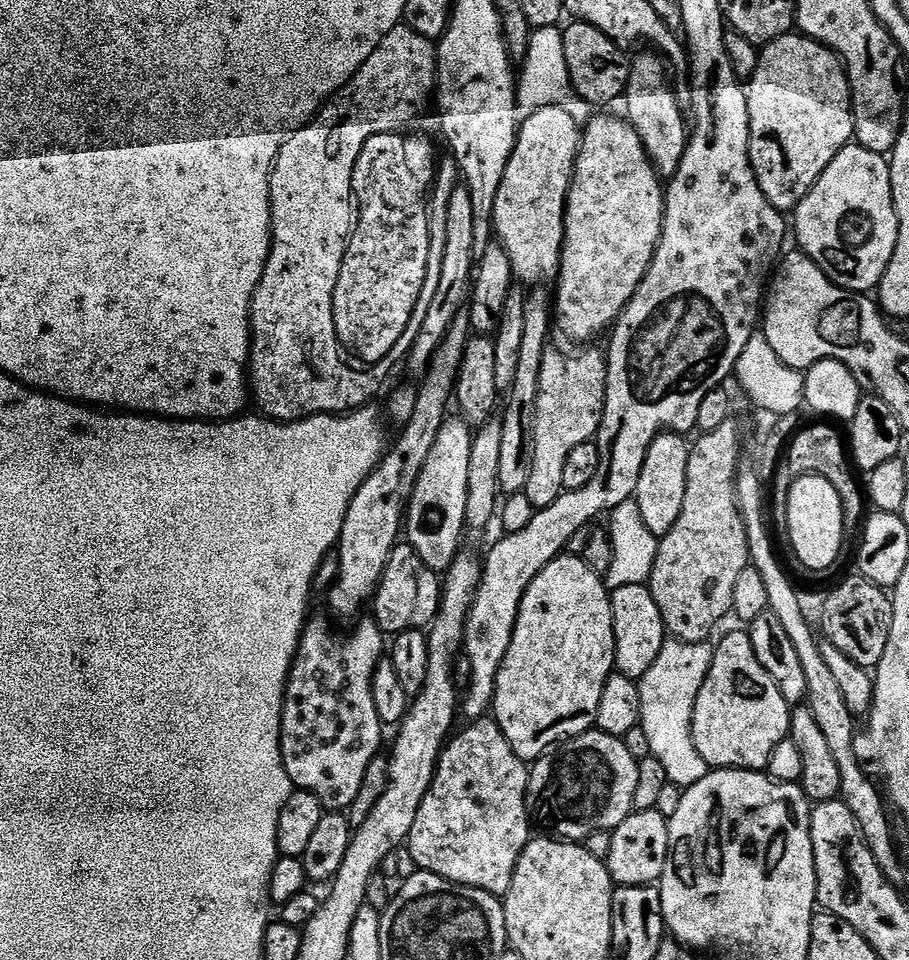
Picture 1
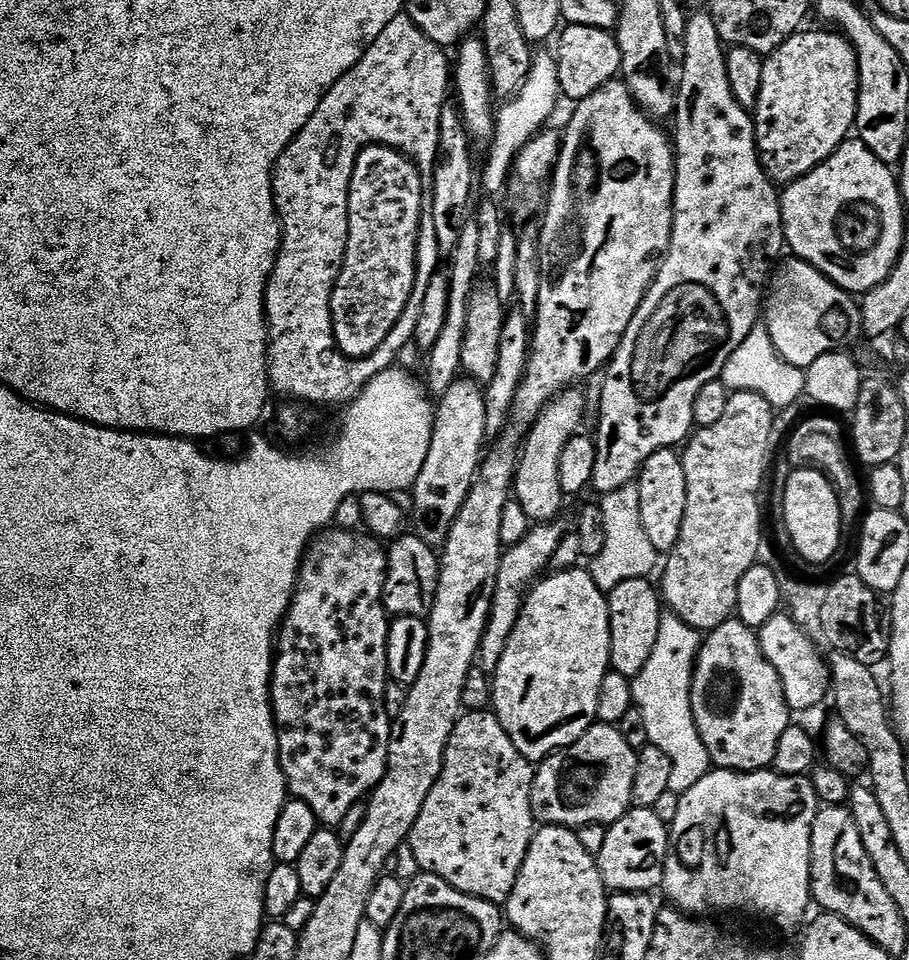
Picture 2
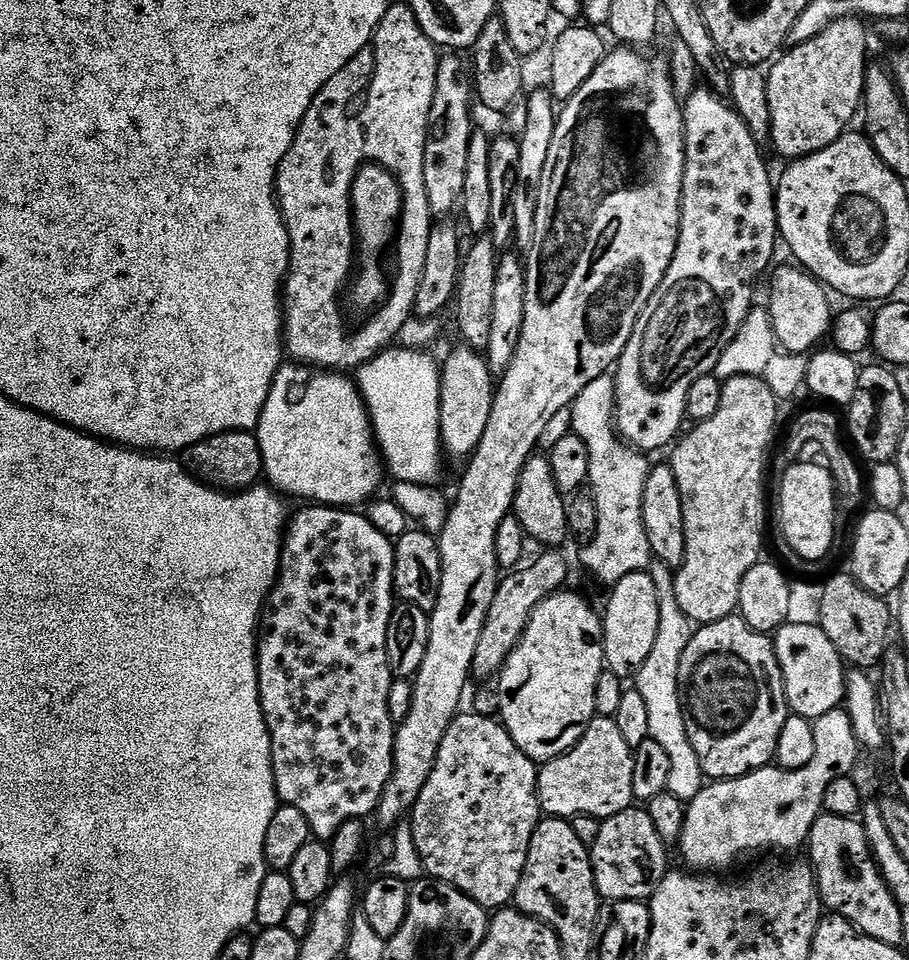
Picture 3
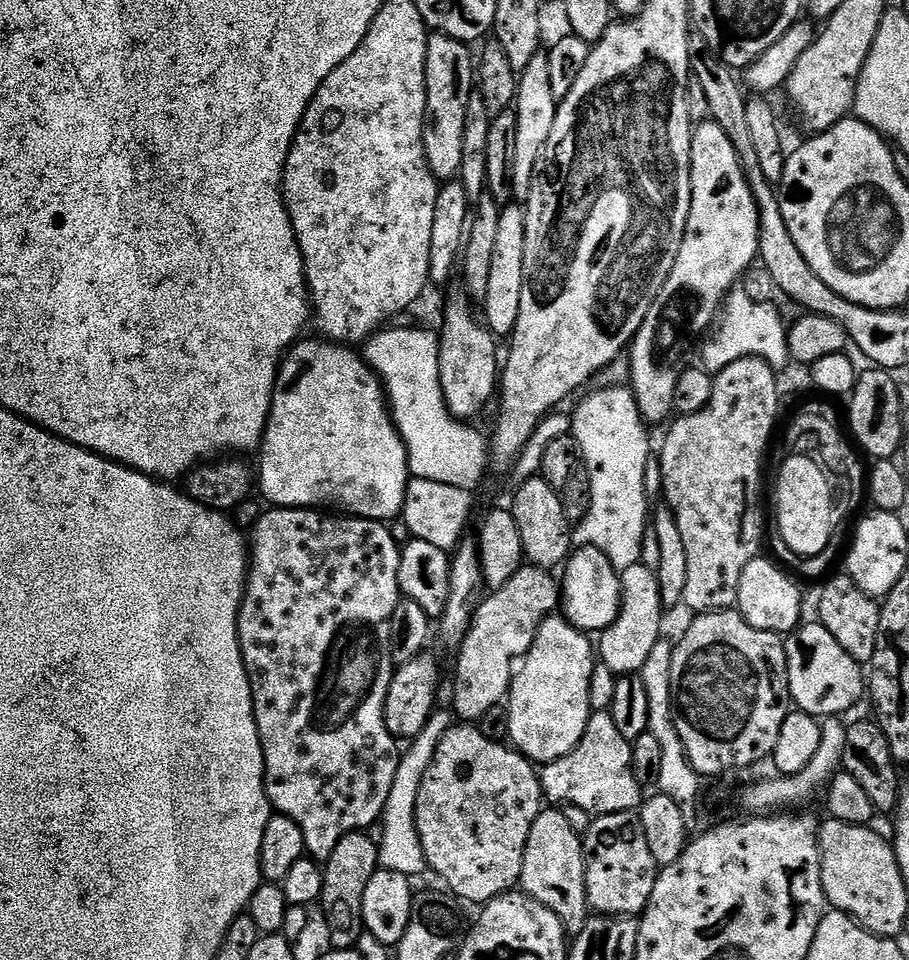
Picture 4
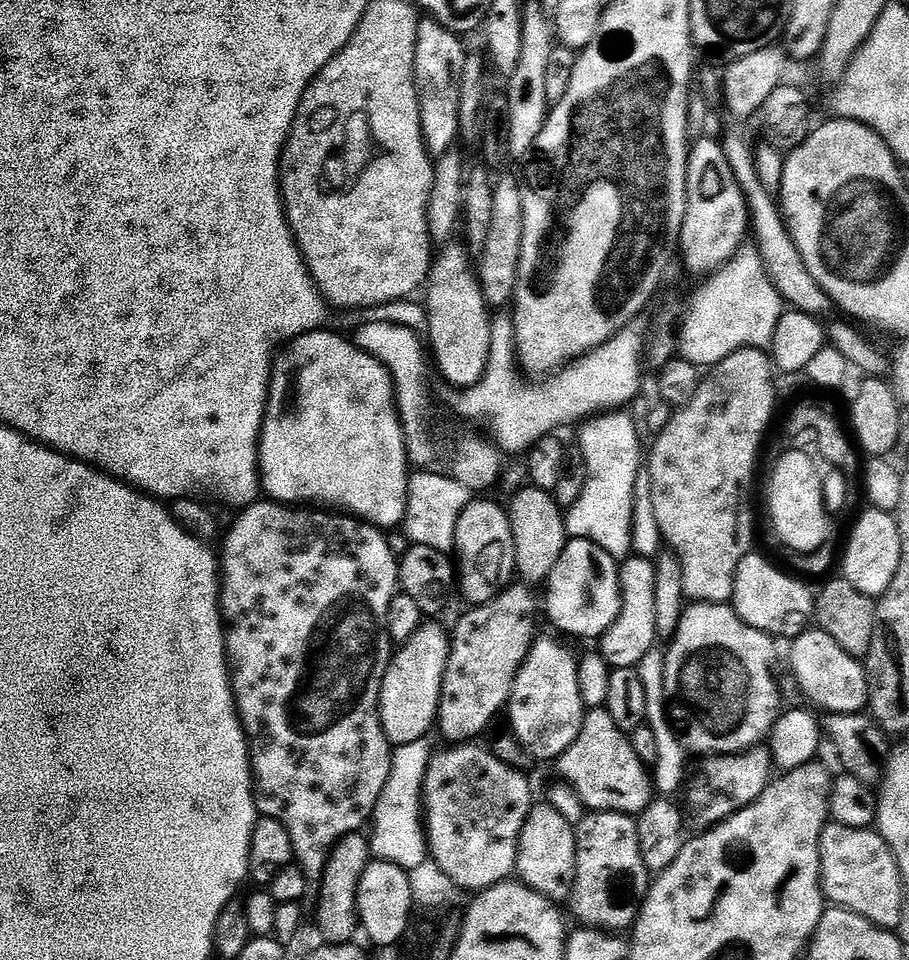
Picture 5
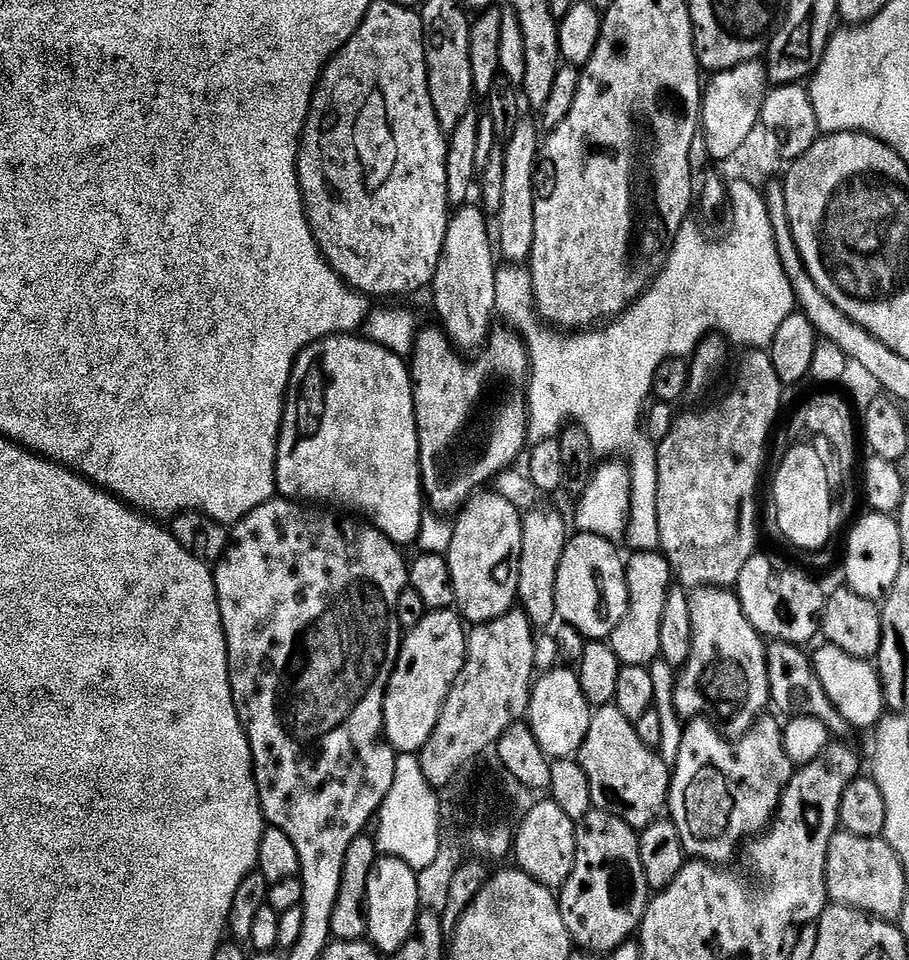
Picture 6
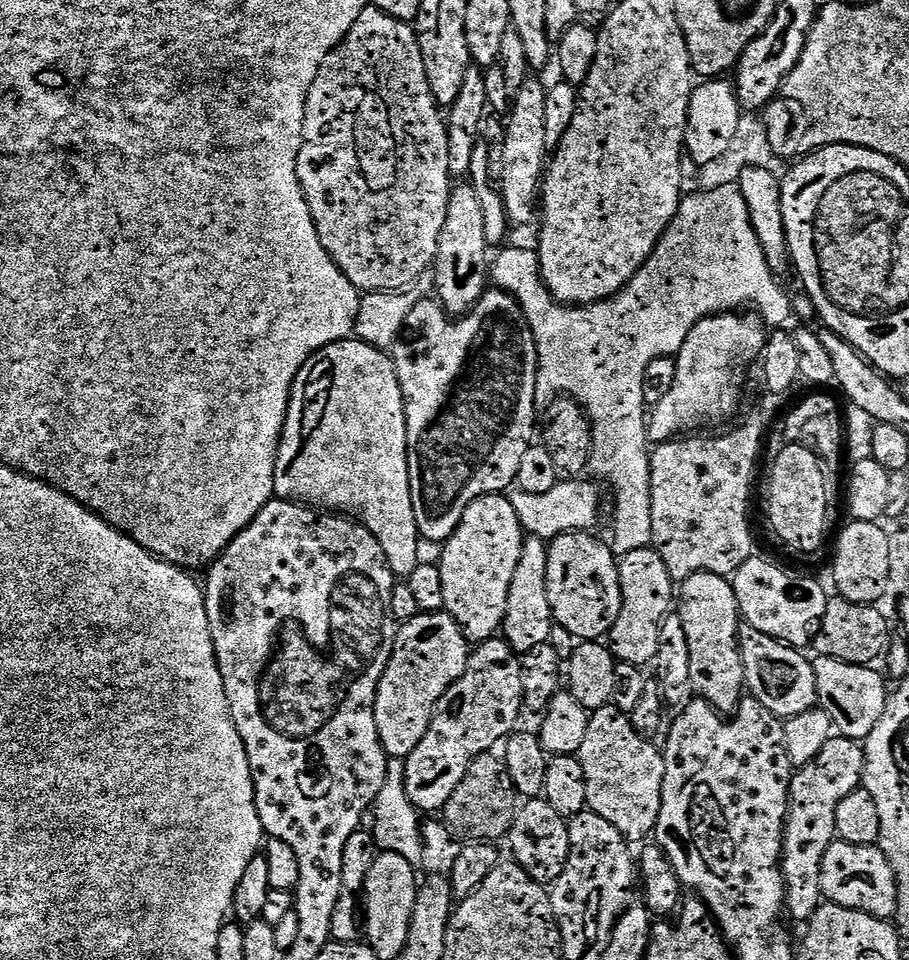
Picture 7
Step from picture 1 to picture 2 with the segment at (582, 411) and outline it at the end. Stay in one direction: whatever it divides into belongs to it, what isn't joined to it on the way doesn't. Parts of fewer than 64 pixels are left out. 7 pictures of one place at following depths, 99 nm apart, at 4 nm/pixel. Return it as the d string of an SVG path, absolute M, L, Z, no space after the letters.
M565 390L540 411L540 416L532 423L527 437L522 445L520 462L516 465L516 479L514 481L514 500L526 510L529 521L536 524L546 524L557 519L556 515L564 508L566 497L562 486L558 486L558 458L562 458L562 450L566 450L566 442L581 431L580 423L584 420L584 408L586 409L586 396L580 390Z

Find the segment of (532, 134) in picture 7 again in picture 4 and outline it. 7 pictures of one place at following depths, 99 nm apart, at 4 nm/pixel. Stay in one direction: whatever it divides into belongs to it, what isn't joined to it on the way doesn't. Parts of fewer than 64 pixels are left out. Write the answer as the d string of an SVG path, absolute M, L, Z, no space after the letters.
M516 204L505 205L500 212L497 241L494 244L490 265L489 285L482 308L486 314L485 325L498 338L509 337L517 326L521 312L522 282L525 278L525 218L523 209Z

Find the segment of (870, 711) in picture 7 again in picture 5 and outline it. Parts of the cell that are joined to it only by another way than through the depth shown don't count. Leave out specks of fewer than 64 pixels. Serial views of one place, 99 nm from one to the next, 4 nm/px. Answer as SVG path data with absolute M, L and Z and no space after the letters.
M809 630L795 637L792 644L792 672L809 705L817 704L830 712L864 712L868 708L868 674L857 657L846 654L830 634Z

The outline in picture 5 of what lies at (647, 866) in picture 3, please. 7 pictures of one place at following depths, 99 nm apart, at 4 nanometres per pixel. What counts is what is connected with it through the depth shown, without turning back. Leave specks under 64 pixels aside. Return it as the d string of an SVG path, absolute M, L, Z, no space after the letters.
M592 812L576 830L576 881L572 887L572 912L585 928L609 934L631 929L648 896L650 873L642 862L636 820L622 812Z

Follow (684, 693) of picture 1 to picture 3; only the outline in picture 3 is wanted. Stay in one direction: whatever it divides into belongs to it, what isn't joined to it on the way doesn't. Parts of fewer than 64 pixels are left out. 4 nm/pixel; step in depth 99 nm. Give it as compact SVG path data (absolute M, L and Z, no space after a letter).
M653 559L646 570L650 578L654 578L654 590L658 590L658 638L654 638L654 650L650 650L650 658L642 662L640 671L634 677L634 689L646 702L649 737L657 740L670 757L668 791L673 792L679 800L687 802L706 786L698 754L694 754L694 746L690 746L690 738L686 734L678 690L678 670L682 666L682 654L690 642L694 625L686 618L686 614L682 614L682 606L678 606L674 570L658 559Z

